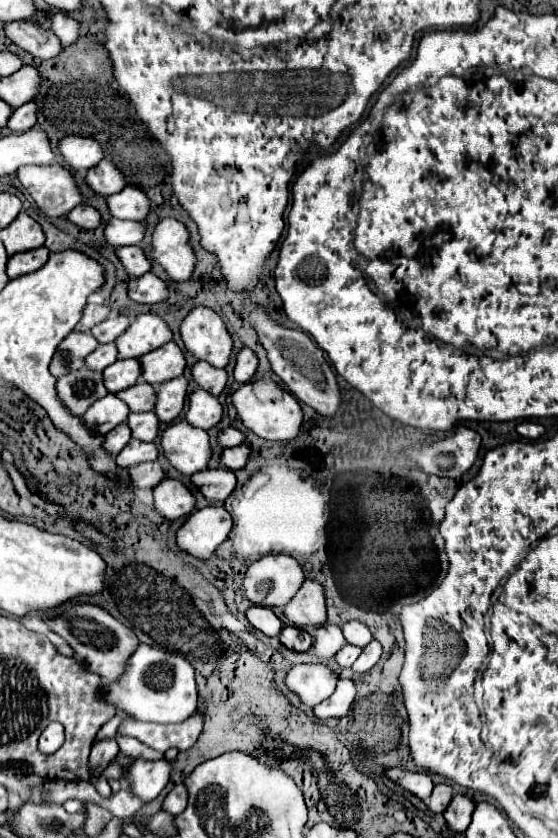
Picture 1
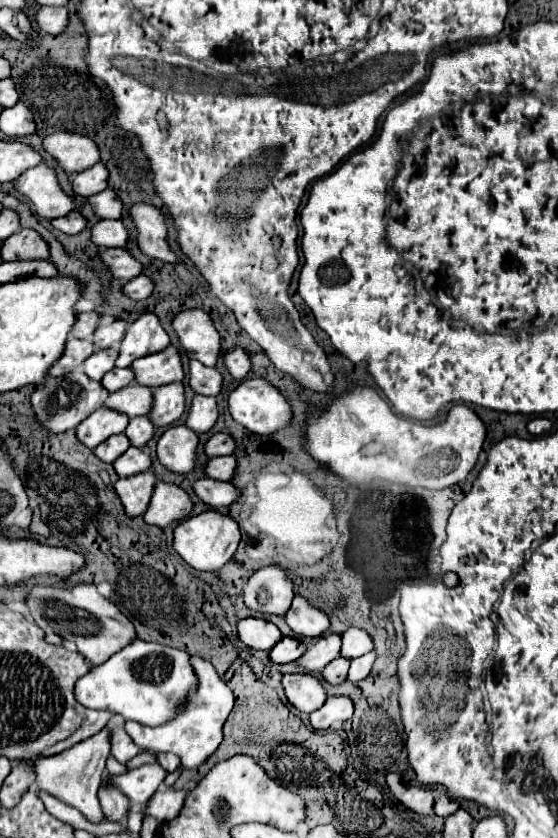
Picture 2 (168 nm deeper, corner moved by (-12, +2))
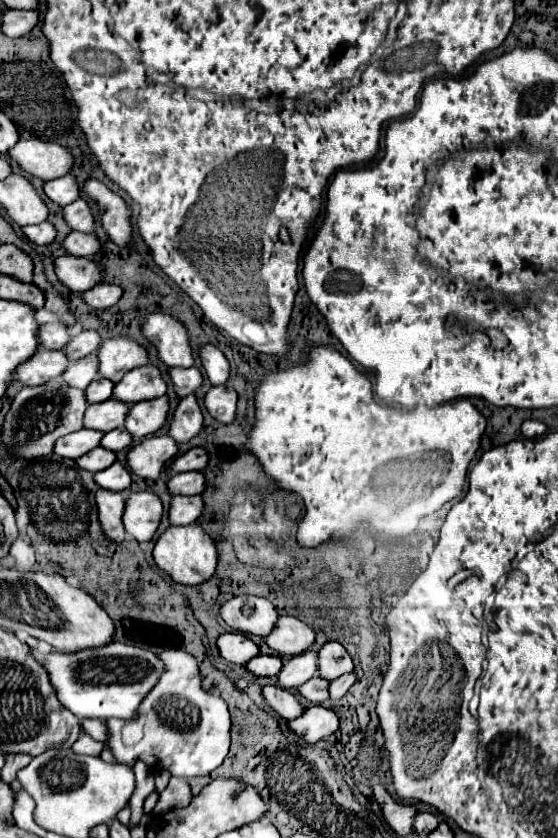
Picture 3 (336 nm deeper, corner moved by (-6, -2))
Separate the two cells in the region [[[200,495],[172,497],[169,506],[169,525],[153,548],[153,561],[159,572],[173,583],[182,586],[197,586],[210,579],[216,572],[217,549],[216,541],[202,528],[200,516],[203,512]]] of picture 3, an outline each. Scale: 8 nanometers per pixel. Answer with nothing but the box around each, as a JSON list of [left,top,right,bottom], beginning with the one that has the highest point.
[[168,495,203,527],[153,523,217,586]]

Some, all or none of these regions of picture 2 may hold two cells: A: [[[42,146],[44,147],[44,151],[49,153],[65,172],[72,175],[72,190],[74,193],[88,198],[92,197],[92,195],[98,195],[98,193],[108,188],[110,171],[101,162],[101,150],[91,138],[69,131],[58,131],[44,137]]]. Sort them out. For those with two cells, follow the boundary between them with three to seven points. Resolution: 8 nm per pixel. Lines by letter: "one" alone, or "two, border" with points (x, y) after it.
A: two, border (100, 162), (92, 164), (72, 175)

